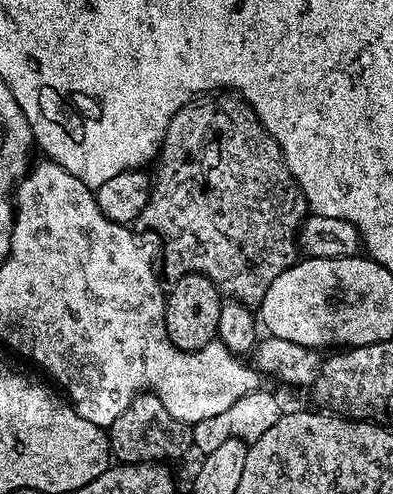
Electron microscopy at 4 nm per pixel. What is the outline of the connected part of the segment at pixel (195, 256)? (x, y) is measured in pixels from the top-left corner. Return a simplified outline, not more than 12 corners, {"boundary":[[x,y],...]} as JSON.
{"boundary":[[243,98],[170,120],[139,225],[163,277],[259,307],[306,196]]}

